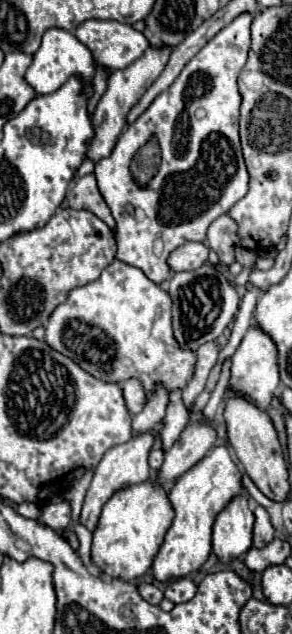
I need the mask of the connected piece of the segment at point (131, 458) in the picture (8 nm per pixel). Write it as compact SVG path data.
M142 432L142 434L132 436L128 442L110 448L110 450L104 454L102 462L98 464L98 468L96 468L96 472L94 472L92 484L90 484L88 492L86 492L84 506L82 506L82 516L80 516L80 522L82 522L90 532L96 530L96 524L98 524L102 506L108 502L108 498L110 498L116 490L120 490L120 488L124 488L124 486L128 486L128 484L146 482L146 480L150 478L148 454L150 454L152 444L154 444L154 434L152 434L152 432Z

